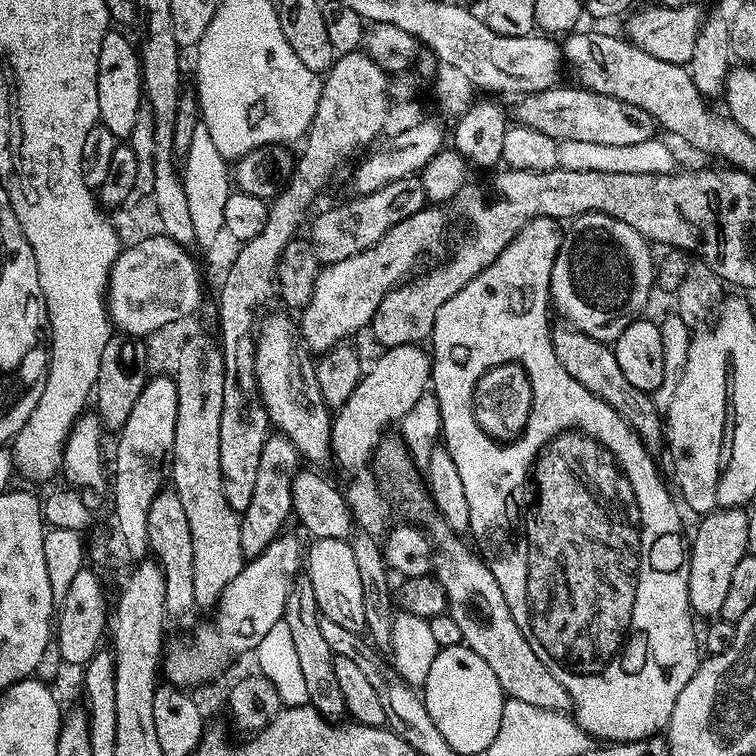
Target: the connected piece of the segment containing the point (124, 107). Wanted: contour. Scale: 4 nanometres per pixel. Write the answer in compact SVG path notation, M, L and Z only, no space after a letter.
M113 30L102 44L100 77L98 78L98 110L100 124L117 138L132 138L139 114L146 107L144 90L144 65L141 53L123 36L120 30Z

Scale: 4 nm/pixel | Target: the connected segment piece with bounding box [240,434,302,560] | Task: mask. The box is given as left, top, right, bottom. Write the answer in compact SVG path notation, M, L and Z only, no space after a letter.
M273 434L268 437L266 450L262 450L262 462L258 465L258 483L254 490L247 511L242 514L242 550L245 559L251 560L264 555L266 550L279 536L285 535L288 519L293 519L294 513L294 482L302 471L302 457L294 442L283 434Z

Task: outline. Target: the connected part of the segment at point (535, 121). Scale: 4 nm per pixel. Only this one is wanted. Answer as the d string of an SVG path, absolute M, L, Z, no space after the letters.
M578 86L553 88L536 96L525 97L519 104L519 123L554 138L559 144L570 141L622 148L644 145L658 134L657 122L646 110Z

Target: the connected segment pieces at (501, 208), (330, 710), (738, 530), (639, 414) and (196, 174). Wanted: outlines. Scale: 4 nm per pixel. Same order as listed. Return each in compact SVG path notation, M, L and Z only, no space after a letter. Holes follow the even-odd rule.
M555 168L553 172L513 172L511 170L503 170L504 172L497 171L493 178L492 184L476 184L476 182L470 182L464 189L456 195L454 204L455 207L460 207L462 215L468 219L468 228L472 233L461 242L456 248L456 253L452 256L452 261L449 264L444 264L441 268L436 268L433 272L428 272L425 276L417 275L415 278L409 279L407 282L400 285L399 288L395 288L389 296L382 302L382 306L378 306L378 314L372 319L372 326L370 329L371 335L376 335L376 340L381 344L381 349L387 350L389 348L397 348L398 346L410 346L411 344L420 346L425 342L431 341L432 331L434 326L438 322L438 314L442 310L442 306L446 306L446 302L450 302L450 298L458 298L458 294L462 294L462 290L466 290L466 286L470 286L470 282L474 282L474 278L478 278L486 271L490 266L494 266L494 262L498 262L498 258L516 241L518 234L522 234L522 230L528 224L533 224L535 220L555 220L557 222L575 222L580 219L581 216L589 216L592 212L594 214L606 214L610 218L614 218L618 222L626 222L626 226L634 226L634 230L638 230L638 234L642 234L653 245L659 246L659 244L672 244L668 246L676 246L680 240L680 224L684 224L690 229L690 236L693 241L698 241L702 236L703 240L708 240L708 236L712 236L712 192L720 192L720 204L724 204L724 212L728 212L728 204L736 204L736 200L740 200L740 196L736 196L736 192L752 192L752 179L747 172L741 172L739 170L729 171L729 176L720 177L718 173L712 170L704 170L704 180L696 180L696 170L688 170L685 174L681 172L667 175L667 176L655 176L654 174L622 174L621 172L575 172L569 168Z
M306 578L297 579L293 583L283 620L288 623L293 633L294 646L298 649L298 662L302 665L302 675L306 678L311 707L327 720L343 721L349 713L346 698L343 697L339 680L335 677L336 655L332 653L330 642L326 642L326 637L322 634L322 613L318 606L318 598L314 596L314 586Z
M730 508L726 512L714 512L703 521L704 528L696 532L696 541L691 541L692 553L690 596L692 611L697 617L720 616L722 606L730 594L734 573L738 571L738 562L749 555L750 516L744 508Z
M571 327L555 329L554 343L558 362L586 390L596 393L616 411L630 427L640 436L640 441L648 447L649 452L659 453L659 448L666 444L666 420L665 417L656 409L655 399L649 393L642 390L634 390L630 382L626 382L624 375L618 368L618 358L615 351L607 344L600 344L593 336L585 336L583 332L573 330ZM600 368L610 368L609 372L600 372Z
M198 122L192 132L188 162L184 165L184 188L190 200L196 241L199 247L212 248L226 232L226 205L232 193L232 170L229 161L219 153L209 126Z

